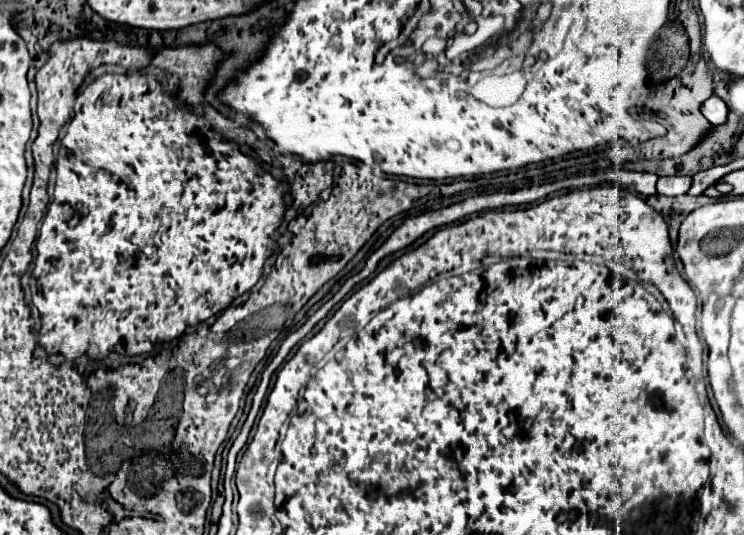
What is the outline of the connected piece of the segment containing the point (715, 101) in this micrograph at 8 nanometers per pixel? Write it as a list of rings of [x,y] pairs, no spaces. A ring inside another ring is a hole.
[[[709,97],[703,105],[701,105],[701,113],[705,115],[705,119],[711,125],[721,125],[723,121],[727,121],[727,105],[717,97]]]

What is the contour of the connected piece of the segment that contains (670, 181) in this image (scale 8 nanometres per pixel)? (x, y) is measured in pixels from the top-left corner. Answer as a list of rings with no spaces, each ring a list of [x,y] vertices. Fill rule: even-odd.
[[[659,177],[657,193],[659,195],[683,195],[691,187],[691,177]]]

